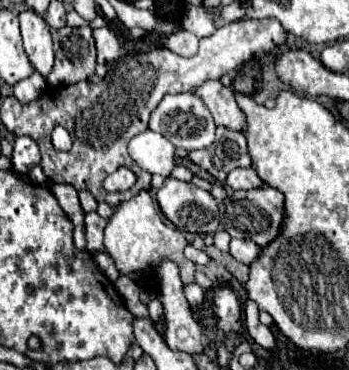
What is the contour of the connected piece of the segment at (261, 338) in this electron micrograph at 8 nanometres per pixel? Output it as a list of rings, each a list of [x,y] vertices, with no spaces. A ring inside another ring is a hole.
[[[247,300],[245,306],[243,306],[243,314],[245,314],[245,328],[247,328],[249,336],[251,336],[259,346],[271,350],[271,348],[275,346],[275,338],[273,338],[271,330],[259,322],[257,304],[251,302],[251,300]]]

